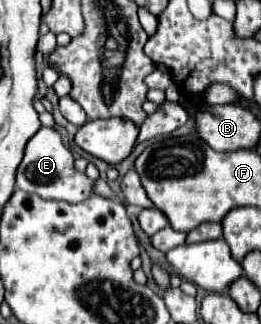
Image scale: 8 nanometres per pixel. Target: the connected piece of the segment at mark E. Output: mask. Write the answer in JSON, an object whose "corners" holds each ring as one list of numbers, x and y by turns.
{"corners":[[40,128,32,140,26,144,24,158,18,166,16,186,24,192,34,192,42,198,66,200,66,202,84,202,94,196,96,180,90,180,84,172,78,172,74,167,75,158,72,152,62,144,60,132,54,128]]}

